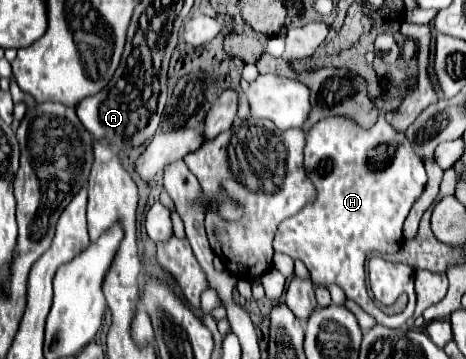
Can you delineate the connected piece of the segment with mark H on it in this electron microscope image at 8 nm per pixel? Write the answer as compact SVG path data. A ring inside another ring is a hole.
M382 116L368 130L360 128L354 120L348 118L324 118L316 122L316 126L312 126L310 132L306 134L304 168L306 168L306 176L316 188L316 200L278 226L274 238L274 250L288 254L294 260L302 260L304 266L310 270L312 282L340 286L346 298L354 300L378 324L388 328L404 326L414 310L404 310L400 314L388 316L378 308L380 302L374 300L372 286L369 284L368 261L371 258L384 260L382 254L395 253L400 249L404 240L402 224L408 216L410 206L422 194L428 182L424 164L414 154L412 144L406 140L404 132L396 132Z

